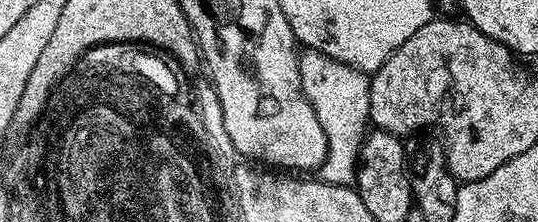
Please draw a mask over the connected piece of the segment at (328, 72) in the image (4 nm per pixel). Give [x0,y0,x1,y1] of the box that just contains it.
[299,49,370,186]

